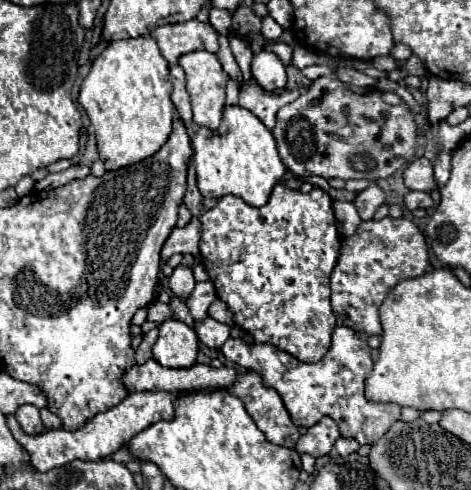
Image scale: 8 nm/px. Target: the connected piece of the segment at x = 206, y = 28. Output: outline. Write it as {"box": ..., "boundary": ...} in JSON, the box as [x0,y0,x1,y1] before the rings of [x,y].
{"box":[152,18,220,64],"boundary":[[[196,18],[182,24],[158,26],[152,32],[152,38],[156,38],[162,56],[170,64],[176,64],[182,54],[194,52],[194,50],[206,50],[216,54],[220,48],[218,36],[220,34],[210,24],[204,24]]]}

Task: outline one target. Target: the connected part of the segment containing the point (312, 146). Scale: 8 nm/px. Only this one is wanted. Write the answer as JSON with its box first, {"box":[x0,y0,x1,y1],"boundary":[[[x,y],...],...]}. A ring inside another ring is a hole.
{"box":[272,76,416,180],"boundary":[[[320,76],[310,82],[308,90],[294,102],[282,106],[276,116],[276,126],[272,130],[282,162],[296,176],[322,176],[342,178],[342,180],[382,180],[392,176],[398,168],[402,168],[412,156],[416,148],[416,122],[414,114],[408,106],[392,106],[382,100],[382,92],[378,88],[360,88],[354,84],[346,84],[336,78]]]}

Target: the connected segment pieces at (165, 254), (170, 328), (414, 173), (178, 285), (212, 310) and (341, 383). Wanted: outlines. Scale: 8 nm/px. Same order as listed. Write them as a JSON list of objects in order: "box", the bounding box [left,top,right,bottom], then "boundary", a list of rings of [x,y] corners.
[{"box":[162,218,200,260],"boundary":[[[192,218],[188,226],[172,230],[172,234],[168,236],[162,248],[162,260],[168,260],[176,252],[192,254],[194,258],[198,258],[200,256],[198,240],[200,240],[200,224],[198,224],[198,218]]]},{"box":[152,320,198,368],"boundary":[[[180,320],[160,324],[160,336],[152,346],[152,358],[166,368],[190,368],[196,362],[198,336]]]},{"box":[404,158,434,192],"boundary":[[[426,158],[414,160],[406,170],[404,170],[404,184],[410,190],[422,190],[430,192],[434,188],[434,174],[432,174],[432,164]]]},{"box":[170,266,196,302],"boundary":[[[186,266],[174,268],[174,274],[170,276],[170,288],[172,288],[174,296],[178,296],[182,302],[188,302],[194,286],[196,286],[196,280],[194,280],[190,268],[186,268]]]},{"box":[208,298,234,326],"boundary":[[[217,298],[208,309],[208,315],[215,320],[225,323],[228,326],[234,326],[234,316],[232,310],[227,305]]]},{"box":[220,326,400,444],"boundary":[[[338,326],[334,330],[328,354],[316,364],[304,364],[272,344],[246,344],[242,338],[228,338],[220,350],[240,368],[258,372],[264,384],[280,394],[296,426],[310,428],[318,424],[322,416],[330,416],[338,424],[342,436],[350,436],[358,444],[376,444],[390,426],[400,420],[398,404],[372,402],[364,396],[364,380],[372,372],[370,346],[348,326]]]}]

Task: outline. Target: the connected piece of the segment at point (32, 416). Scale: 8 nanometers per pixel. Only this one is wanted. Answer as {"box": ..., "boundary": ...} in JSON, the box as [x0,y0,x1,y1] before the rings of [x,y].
{"box":[16,404,46,434],"boundary":[[[24,404],[16,410],[16,420],[20,422],[20,426],[24,428],[26,434],[42,434],[46,428],[40,420],[40,410],[36,406],[30,406],[30,404]]]}

